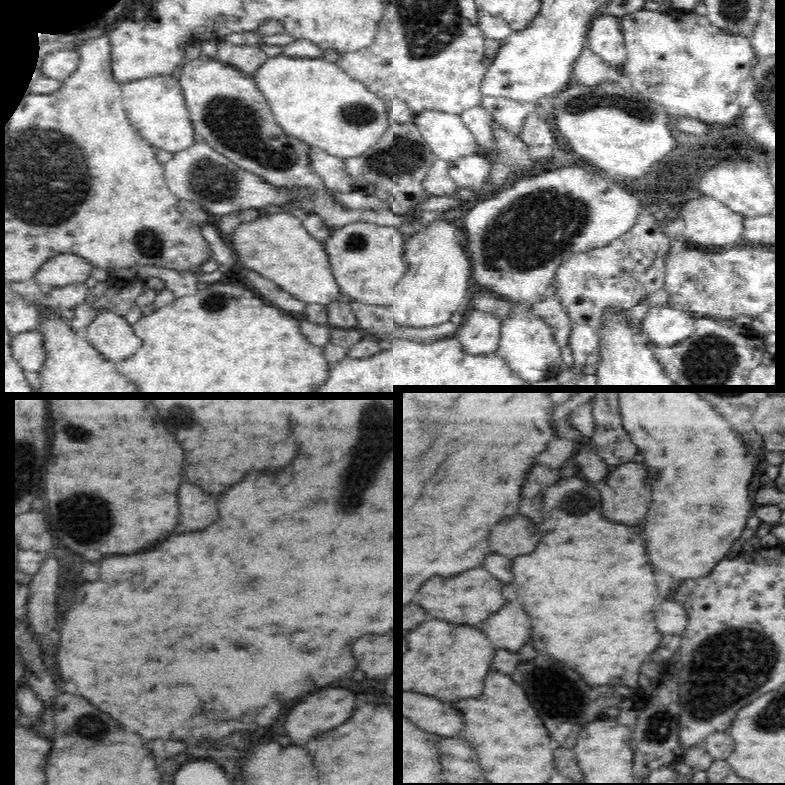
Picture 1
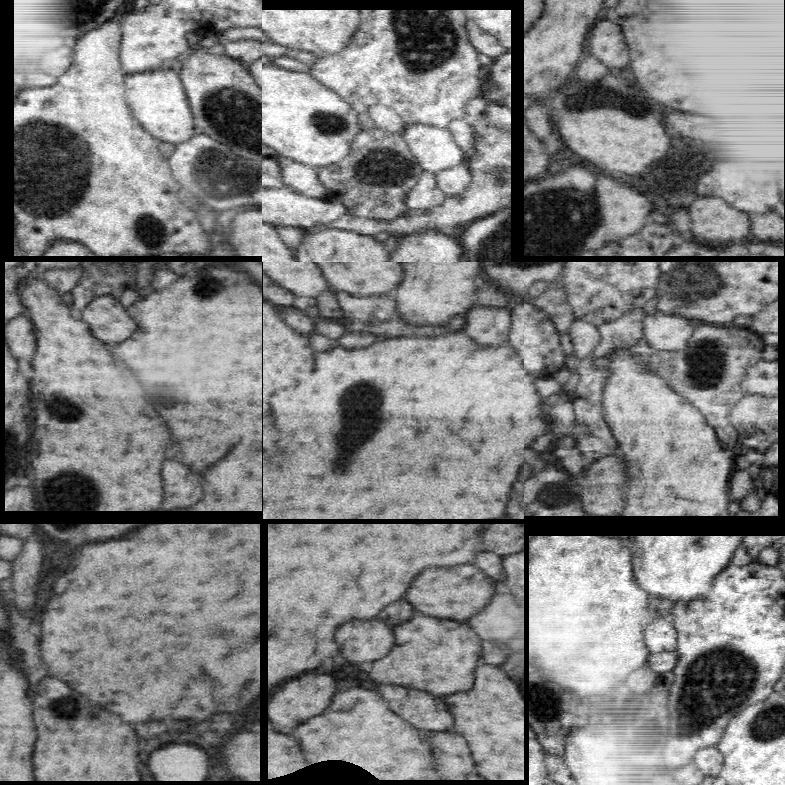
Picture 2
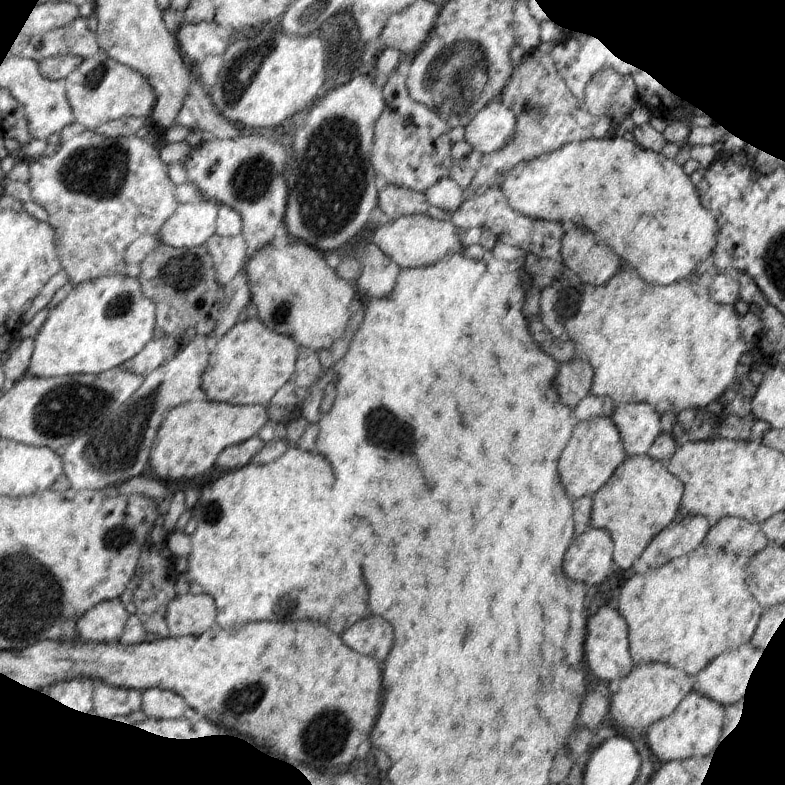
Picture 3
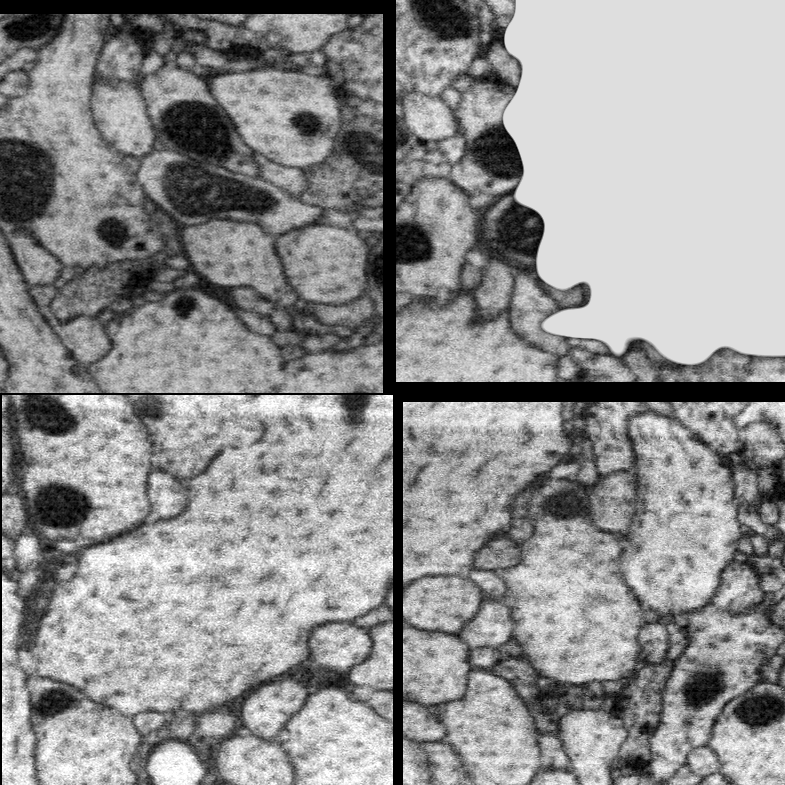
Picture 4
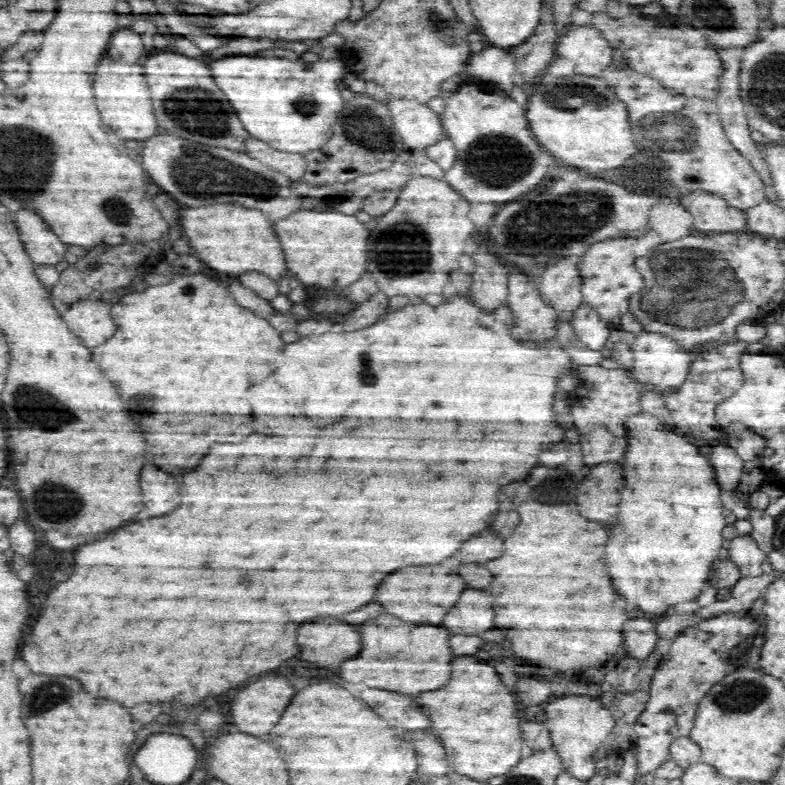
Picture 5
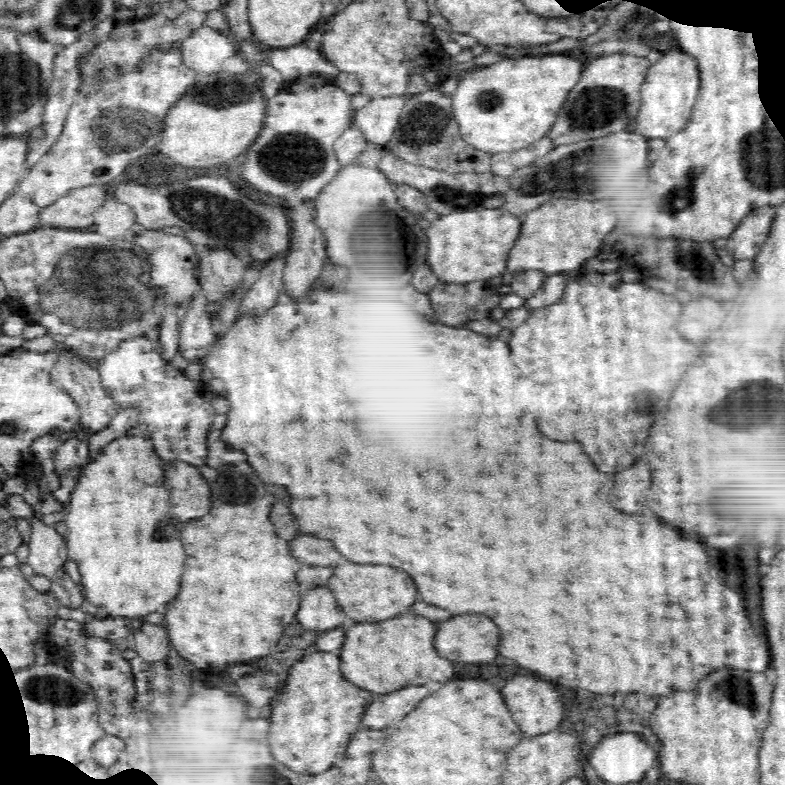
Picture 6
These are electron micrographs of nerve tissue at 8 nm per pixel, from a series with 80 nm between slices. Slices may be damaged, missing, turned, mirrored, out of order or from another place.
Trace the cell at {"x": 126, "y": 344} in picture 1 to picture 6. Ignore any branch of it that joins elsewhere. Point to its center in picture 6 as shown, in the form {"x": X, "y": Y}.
{"x": 703, "y": 316}

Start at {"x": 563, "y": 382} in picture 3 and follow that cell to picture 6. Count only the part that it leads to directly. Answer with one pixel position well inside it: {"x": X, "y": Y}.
{"x": 315, "y": 552}

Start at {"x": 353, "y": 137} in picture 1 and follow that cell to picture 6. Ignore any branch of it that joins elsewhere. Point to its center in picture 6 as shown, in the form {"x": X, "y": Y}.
{"x": 506, "y": 107}

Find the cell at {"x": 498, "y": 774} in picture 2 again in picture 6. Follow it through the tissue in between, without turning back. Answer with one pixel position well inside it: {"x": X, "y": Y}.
{"x": 319, "y": 713}

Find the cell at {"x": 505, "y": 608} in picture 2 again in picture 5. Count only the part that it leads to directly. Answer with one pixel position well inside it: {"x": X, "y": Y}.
{"x": 472, "y": 614}

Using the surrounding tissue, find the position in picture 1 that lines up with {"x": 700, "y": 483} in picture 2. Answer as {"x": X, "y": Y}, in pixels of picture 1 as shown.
{"x": 718, "y": 487}

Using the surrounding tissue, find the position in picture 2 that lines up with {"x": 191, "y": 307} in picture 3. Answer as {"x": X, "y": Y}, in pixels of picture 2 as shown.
{"x": 352, "y": 185}

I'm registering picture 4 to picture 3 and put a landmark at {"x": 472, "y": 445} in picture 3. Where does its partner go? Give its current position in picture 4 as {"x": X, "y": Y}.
{"x": 388, "y": 489}

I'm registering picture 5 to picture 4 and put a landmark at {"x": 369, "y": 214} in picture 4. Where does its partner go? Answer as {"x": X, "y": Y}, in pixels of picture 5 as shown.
{"x": 379, "y": 201}

